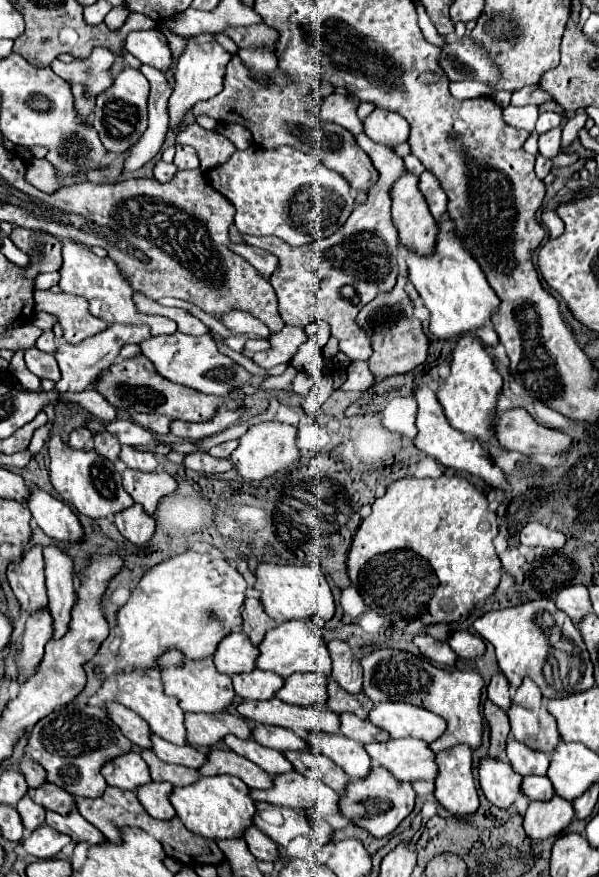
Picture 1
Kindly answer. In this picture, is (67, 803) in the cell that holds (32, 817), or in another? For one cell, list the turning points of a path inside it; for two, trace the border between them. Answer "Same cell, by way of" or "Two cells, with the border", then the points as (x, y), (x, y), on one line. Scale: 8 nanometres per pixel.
Two cells, with the border (27, 794), (31, 796), (31, 799), (35, 800), (35, 803), (42, 805), (46, 810)

